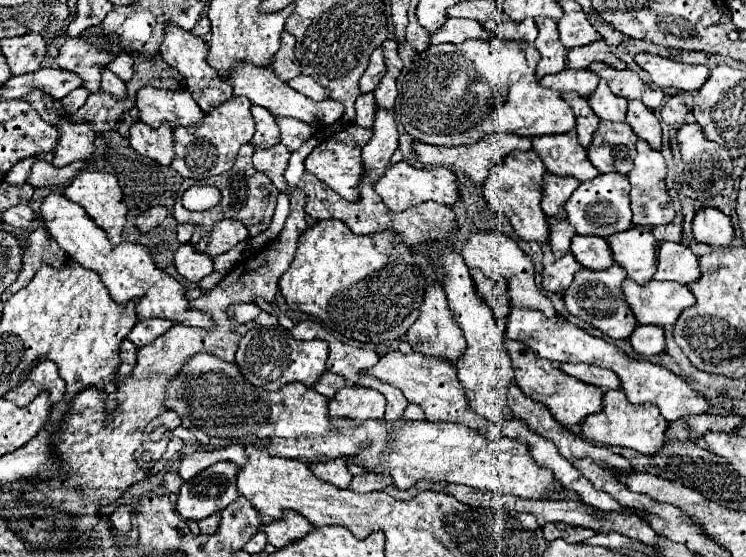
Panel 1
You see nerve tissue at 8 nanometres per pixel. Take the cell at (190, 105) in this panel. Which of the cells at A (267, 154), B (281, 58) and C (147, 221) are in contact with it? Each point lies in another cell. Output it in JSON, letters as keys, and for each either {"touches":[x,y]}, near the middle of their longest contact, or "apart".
{"A":"apart","B":"apart","C":"apart"}

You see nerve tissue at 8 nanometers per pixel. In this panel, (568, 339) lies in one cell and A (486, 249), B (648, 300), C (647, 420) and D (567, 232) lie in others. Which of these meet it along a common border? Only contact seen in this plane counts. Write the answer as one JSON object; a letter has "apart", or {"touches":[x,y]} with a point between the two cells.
{"A":{"touches":[535,309]},"B":"apart","C":{"touches":[645,403]},"D":"apart"}

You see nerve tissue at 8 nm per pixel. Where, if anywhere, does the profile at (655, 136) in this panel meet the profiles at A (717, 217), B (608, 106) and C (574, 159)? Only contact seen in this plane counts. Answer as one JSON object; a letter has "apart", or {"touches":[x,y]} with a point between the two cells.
{"A":"apart","B":{"touches":[626,110]},"C":"apart"}

